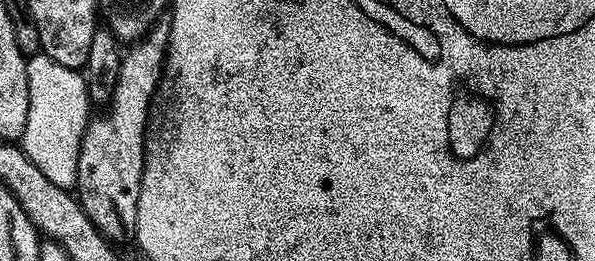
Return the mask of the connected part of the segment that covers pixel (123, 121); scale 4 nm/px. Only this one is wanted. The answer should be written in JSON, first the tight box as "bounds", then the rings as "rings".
{"bounds":[74,17,172,245],"rings":[[[161,17],[156,20],[155,25],[150,28],[144,35],[143,39],[137,39],[131,44],[132,47],[123,52],[120,60],[120,72],[116,77],[116,84],[114,85],[114,93],[110,102],[107,104],[106,110],[108,112],[105,115],[89,118],[88,128],[83,131],[82,145],[80,146],[80,156],[78,157],[78,173],[76,174],[76,185],[74,188],[75,194],[80,200],[82,209],[86,213],[86,217],[90,217],[90,221],[98,229],[98,233],[102,233],[102,237],[107,239],[109,243],[113,245],[121,245],[127,241],[135,240],[136,238],[136,226],[138,225],[138,193],[140,192],[140,186],[142,185],[142,173],[144,172],[144,149],[146,146],[146,134],[144,130],[148,127],[148,106],[152,103],[152,94],[156,91],[156,86],[162,83],[162,72],[166,67],[166,56],[168,53],[168,38],[170,37],[170,29],[172,28],[171,22],[167,18]]]}

